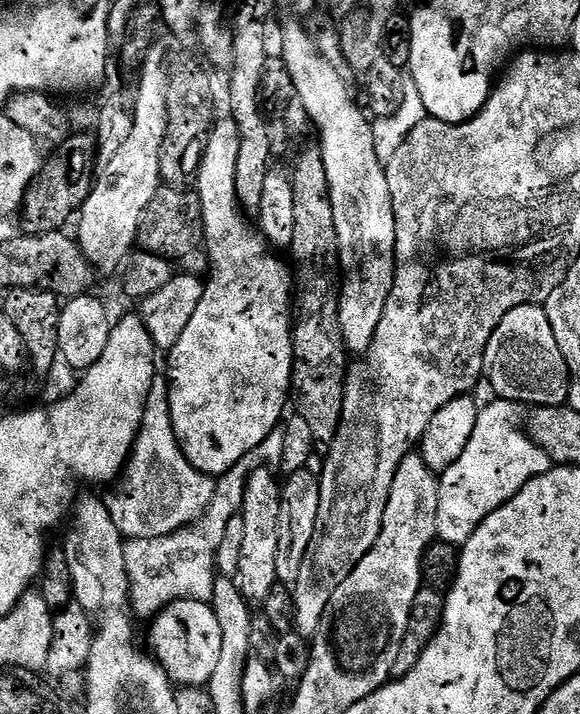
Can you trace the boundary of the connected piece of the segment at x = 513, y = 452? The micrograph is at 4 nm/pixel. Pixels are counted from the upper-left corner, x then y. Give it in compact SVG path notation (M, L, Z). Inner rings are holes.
M499 398L493 401L493 404L480 408L474 434L470 434L470 442L466 442L462 458L458 458L458 462L454 462L454 466L439 477L436 535L448 544L463 545L474 534L476 527L494 510L510 502L510 498L514 498L526 482L546 474L554 466L550 457L522 427L521 405Z

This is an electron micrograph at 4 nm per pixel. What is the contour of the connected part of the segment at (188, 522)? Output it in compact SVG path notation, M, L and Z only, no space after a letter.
M158 374L154 378L140 423L140 433L112 490L112 497L106 500L110 518L114 518L114 526L118 526L128 540L162 538L166 534L180 532L197 523L214 498L216 480L190 466L176 440L174 422L170 418L167 375Z

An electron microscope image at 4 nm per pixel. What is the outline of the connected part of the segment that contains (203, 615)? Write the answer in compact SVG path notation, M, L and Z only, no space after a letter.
M175 600L157 612L151 624L152 633L148 636L152 643L151 655L173 685L185 688L206 686L222 654L222 630L211 604L197 600Z

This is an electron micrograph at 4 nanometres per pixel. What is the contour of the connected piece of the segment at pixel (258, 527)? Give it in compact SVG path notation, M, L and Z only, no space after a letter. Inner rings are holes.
M265 466L252 471L240 507L244 535L235 581L242 598L252 606L263 606L266 598L270 598L270 590L274 590L278 582L278 518L282 514L282 484L279 479L276 481L277 473L272 473L272 470Z

